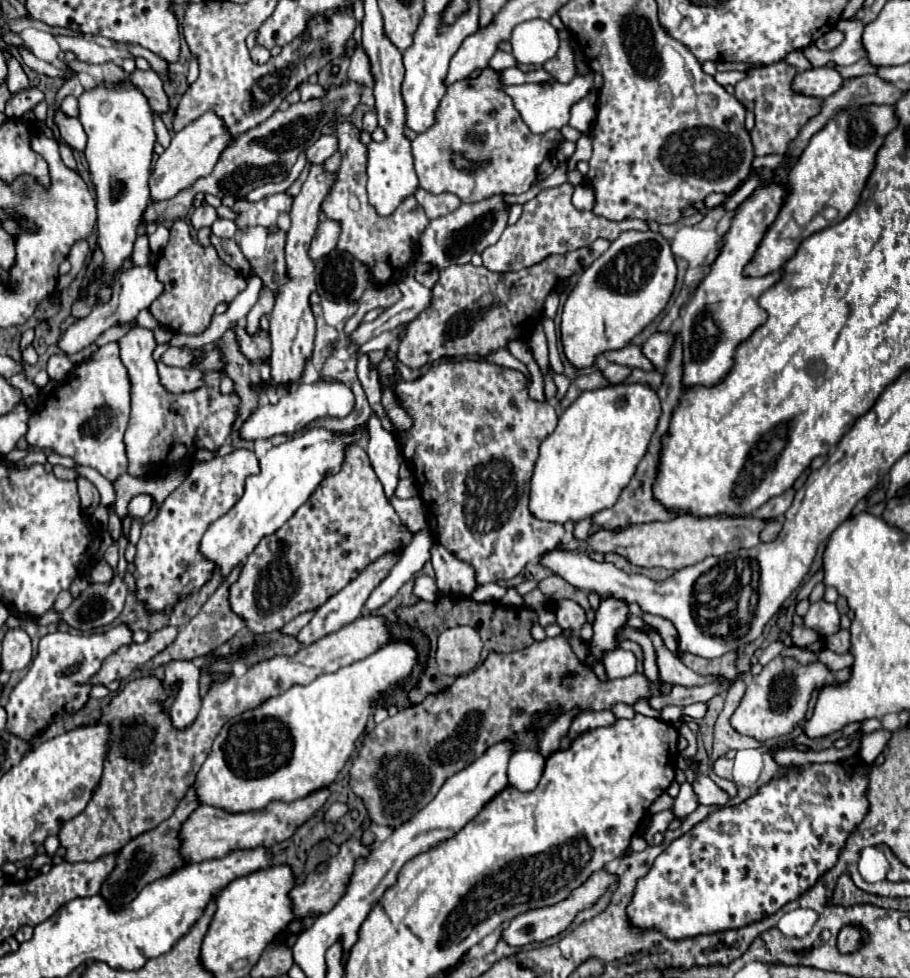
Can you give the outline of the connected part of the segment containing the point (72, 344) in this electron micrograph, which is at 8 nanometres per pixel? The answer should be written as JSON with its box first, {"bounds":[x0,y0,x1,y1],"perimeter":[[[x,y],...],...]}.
{"bounds":[59,265,163,353],"perimeter":[[[145,265],[145,267],[133,267],[129,271],[123,271],[121,277],[119,277],[119,289],[115,285],[113,289],[113,295],[107,303],[101,303],[97,305],[85,319],[79,319],[77,323],[73,323],[65,333],[63,337],[59,339],[59,347],[61,351],[65,353],[77,353],[81,349],[85,349],[87,345],[91,345],[103,331],[107,331],[111,325],[117,325],[117,323],[123,323],[123,321],[133,321],[137,317],[139,311],[143,309],[149,309],[149,305],[163,293],[163,283],[159,283],[157,275],[155,275],[155,269],[151,265]]]}

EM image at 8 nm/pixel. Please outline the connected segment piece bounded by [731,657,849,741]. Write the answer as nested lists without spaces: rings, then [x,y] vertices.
[[[775,657],[763,667],[759,675],[751,677],[751,681],[747,683],[745,697],[737,707],[737,711],[733,713],[731,725],[739,733],[755,737],[757,741],[767,741],[787,735],[793,731],[795,725],[799,725],[805,719],[809,697],[815,687],[821,689],[823,685],[841,683],[845,679],[849,679],[849,669],[833,673],[823,663],[801,665],[791,657]]]

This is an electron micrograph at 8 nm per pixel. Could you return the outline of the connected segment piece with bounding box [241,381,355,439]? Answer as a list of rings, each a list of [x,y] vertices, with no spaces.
[[[303,383],[299,389],[289,389],[285,395],[281,395],[277,405],[265,403],[261,405],[241,427],[241,437],[243,439],[269,439],[277,433],[293,435],[301,431],[305,425],[319,417],[347,417],[355,409],[355,395],[351,395],[351,389],[343,383]]]

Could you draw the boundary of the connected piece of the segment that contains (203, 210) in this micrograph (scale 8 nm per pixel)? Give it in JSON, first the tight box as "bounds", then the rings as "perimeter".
{"bounds":[191,205,217,231],"perimeter":[[[201,205],[201,207],[197,207],[195,213],[191,215],[191,225],[199,231],[201,227],[211,227],[215,219],[217,219],[215,209],[209,207],[209,205]]]}

